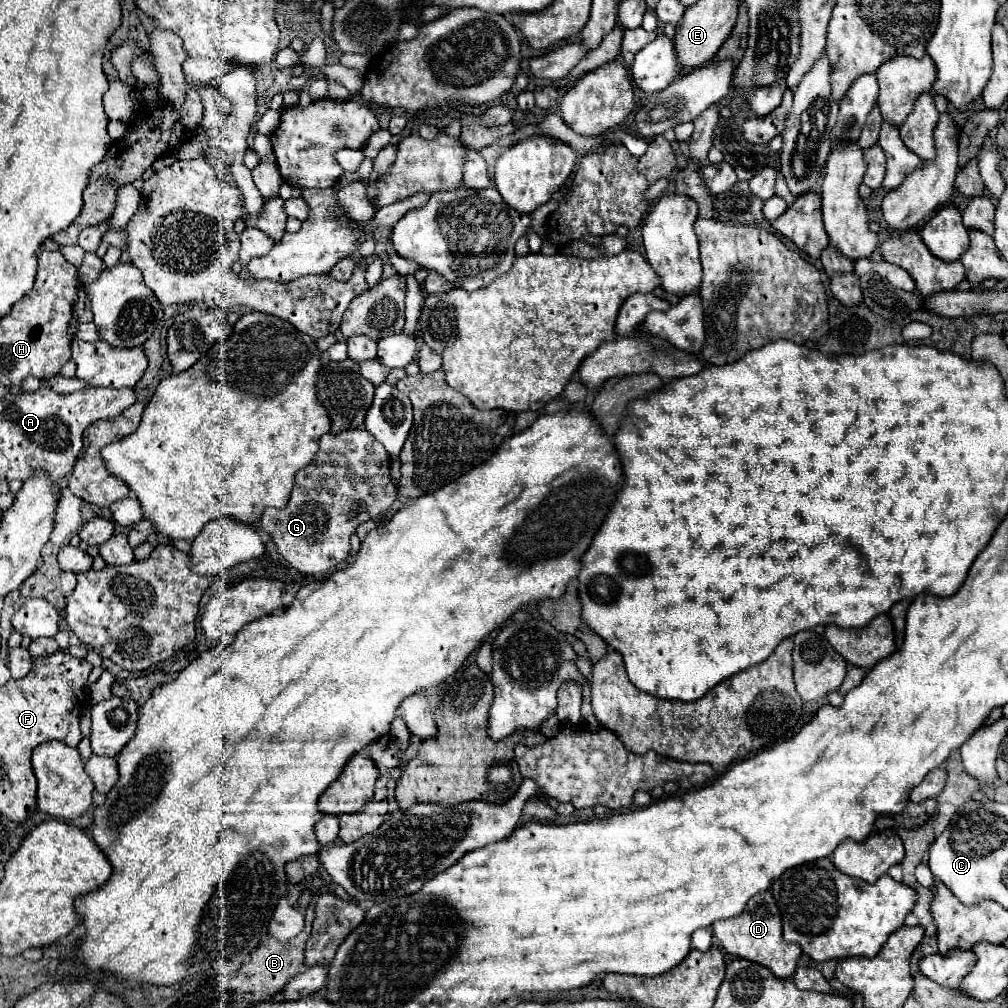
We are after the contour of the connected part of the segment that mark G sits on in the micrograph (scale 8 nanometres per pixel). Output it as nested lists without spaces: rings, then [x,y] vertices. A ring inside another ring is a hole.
[[[347,429],[335,435],[325,433],[319,439],[319,451],[313,461],[297,473],[287,507],[265,509],[259,525],[273,537],[279,553],[289,561],[291,567],[303,575],[319,575],[339,567],[341,561],[349,557],[349,537],[355,533],[357,525],[385,513],[395,499],[397,489],[390,477],[389,453],[385,453],[385,447],[373,435],[369,435],[365,429]]]

